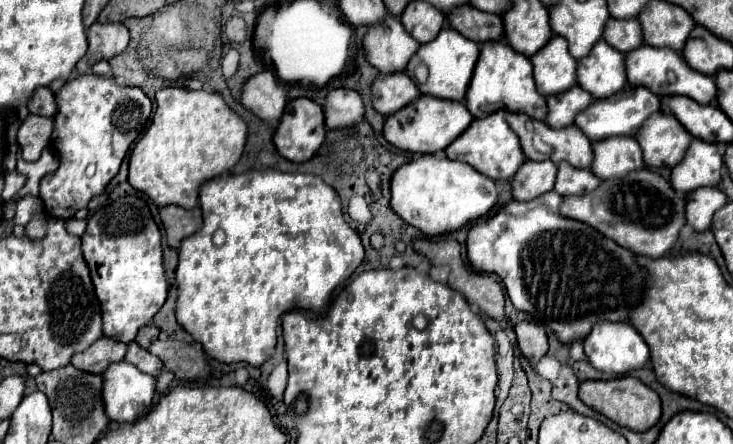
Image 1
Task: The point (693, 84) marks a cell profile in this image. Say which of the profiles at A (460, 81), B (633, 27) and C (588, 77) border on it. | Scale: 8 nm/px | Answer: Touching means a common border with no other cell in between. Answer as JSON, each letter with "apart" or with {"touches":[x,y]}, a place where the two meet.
{"A":"apart","B":{"touches":[634,50]},"C":{"touches":[625,70]}}

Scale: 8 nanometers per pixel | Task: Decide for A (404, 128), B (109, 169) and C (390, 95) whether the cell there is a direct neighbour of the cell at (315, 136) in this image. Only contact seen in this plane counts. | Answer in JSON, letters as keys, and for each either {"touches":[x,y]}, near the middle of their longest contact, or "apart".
{"A":"apart","B":"apart","C":"apart"}

